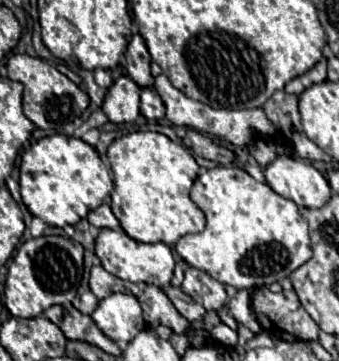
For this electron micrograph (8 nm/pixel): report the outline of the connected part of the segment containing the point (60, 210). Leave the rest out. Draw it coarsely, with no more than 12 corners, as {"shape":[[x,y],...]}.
{"shape":[[64,134],[20,162],[26,208],[74,226],[114,188],[98,152]]}

